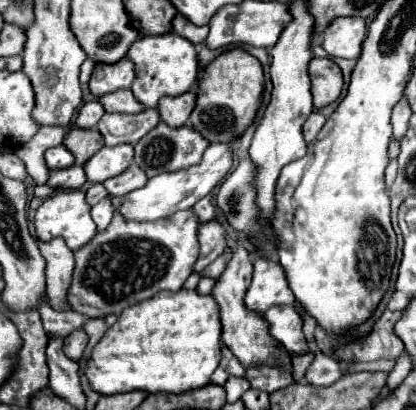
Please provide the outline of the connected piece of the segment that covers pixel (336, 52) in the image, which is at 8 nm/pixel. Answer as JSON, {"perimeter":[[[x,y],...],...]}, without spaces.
{"perimeter":[[[339,17],[323,33],[323,49],[331,57],[357,59],[361,43],[365,39],[365,19],[361,17]]]}

